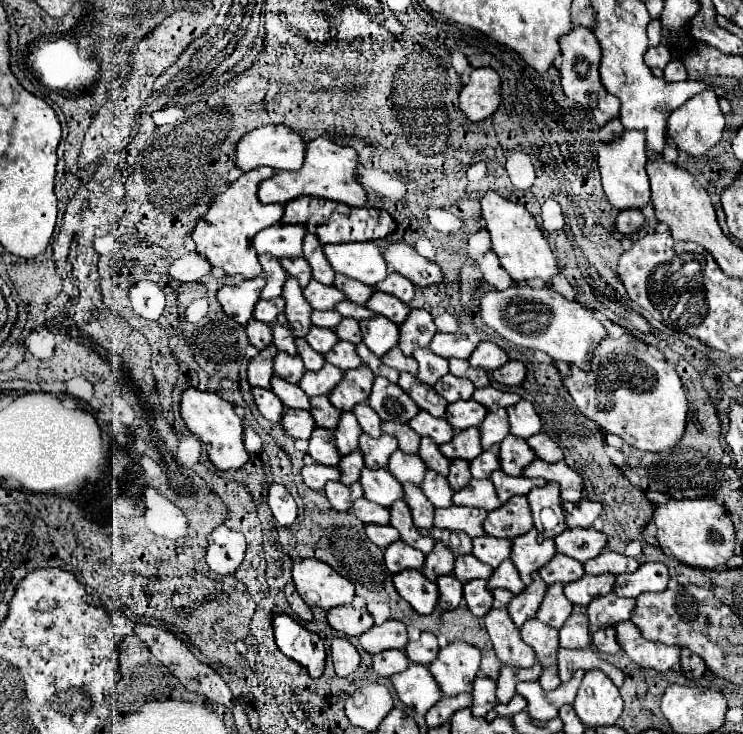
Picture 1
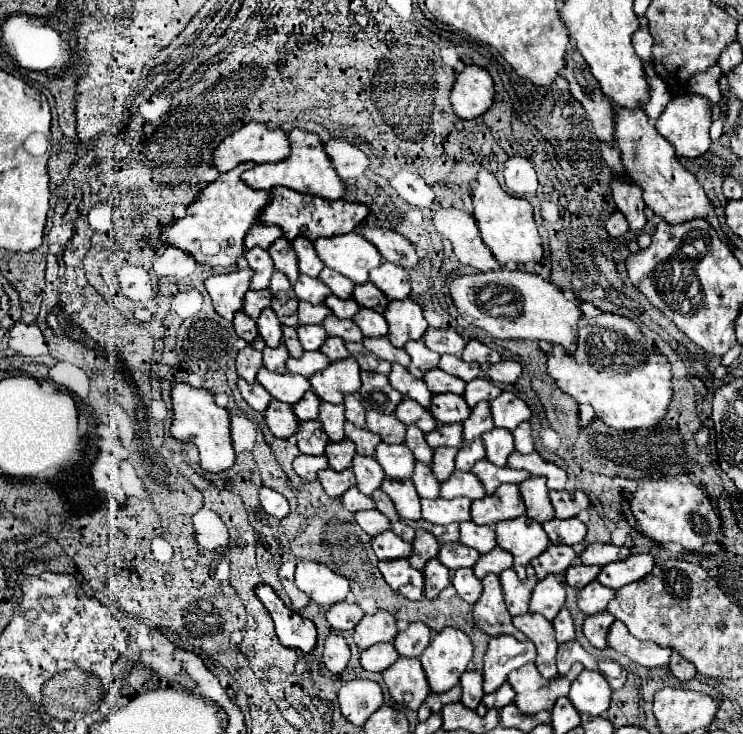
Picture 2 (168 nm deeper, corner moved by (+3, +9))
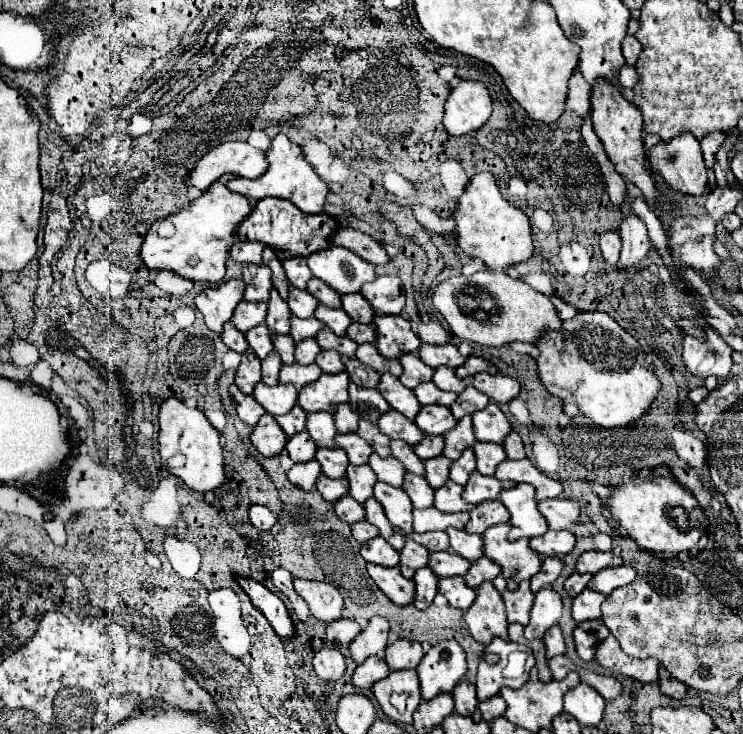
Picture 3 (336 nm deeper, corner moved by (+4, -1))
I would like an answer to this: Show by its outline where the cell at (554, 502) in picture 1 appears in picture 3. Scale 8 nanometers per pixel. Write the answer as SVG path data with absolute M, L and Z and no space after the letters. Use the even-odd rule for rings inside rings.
M516 484L510 490L502 490L498 498L510 512L510 526L512 526L508 536L510 541L534 538L548 532L548 524L544 522L544 518L540 518L540 512L536 510L532 486Z

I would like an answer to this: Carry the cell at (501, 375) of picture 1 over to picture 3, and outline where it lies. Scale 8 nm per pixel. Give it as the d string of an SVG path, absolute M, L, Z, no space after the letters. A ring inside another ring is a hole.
M486 372L476 374L472 386L478 392L486 394L490 400L494 400L500 406L514 400L518 396L518 392L520 392L520 384L514 378L504 376L504 374L496 374L496 376L490 376Z

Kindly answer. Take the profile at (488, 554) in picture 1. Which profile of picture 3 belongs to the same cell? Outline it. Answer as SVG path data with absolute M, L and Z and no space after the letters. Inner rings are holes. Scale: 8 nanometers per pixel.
M448 528L446 530L450 536L450 548L466 558L468 562L476 562L478 558L484 556L484 550L480 546L480 536L478 534L468 534L464 530L456 530L456 528Z

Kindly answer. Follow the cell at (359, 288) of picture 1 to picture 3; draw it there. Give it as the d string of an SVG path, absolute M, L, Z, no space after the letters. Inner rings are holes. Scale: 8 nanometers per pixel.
M310 278L306 290L324 306L328 308L340 308L340 294L336 294L336 290L328 288L328 284L324 284L318 278Z

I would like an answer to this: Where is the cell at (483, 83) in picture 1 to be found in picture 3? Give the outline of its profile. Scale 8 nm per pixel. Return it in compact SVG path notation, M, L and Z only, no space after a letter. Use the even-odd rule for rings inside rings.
M462 80L446 100L444 128L452 136L472 134L490 118L492 100L482 82Z

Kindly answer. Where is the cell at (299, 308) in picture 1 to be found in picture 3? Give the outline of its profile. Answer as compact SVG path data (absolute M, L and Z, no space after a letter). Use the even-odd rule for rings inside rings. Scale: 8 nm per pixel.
M276 288L270 290L270 302L268 302L268 316L266 316L266 324L270 330L278 332L278 334L288 334L290 330L290 310L288 304L276 294Z

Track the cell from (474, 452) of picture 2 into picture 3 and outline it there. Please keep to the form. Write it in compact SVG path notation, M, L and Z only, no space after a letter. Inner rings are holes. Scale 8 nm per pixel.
M466 448L458 460L450 464L450 480L464 486L468 482L468 476L476 470L476 458L472 448Z

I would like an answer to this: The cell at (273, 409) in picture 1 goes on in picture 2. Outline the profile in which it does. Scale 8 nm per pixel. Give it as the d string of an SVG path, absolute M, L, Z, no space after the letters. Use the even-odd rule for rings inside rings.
M239 378L237 386L239 386L239 390L241 390L241 396L245 398L245 402L247 402L253 410L257 410L257 412L265 412L265 410L267 410L269 402L271 402L271 394L269 394L259 382L249 384L247 380Z

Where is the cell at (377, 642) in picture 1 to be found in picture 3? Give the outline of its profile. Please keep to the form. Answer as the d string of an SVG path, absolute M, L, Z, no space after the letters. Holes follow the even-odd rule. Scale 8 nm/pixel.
M374 616L370 618L368 626L352 640L350 656L356 664L362 664L370 656L384 654L386 644L388 644L388 620L382 616Z

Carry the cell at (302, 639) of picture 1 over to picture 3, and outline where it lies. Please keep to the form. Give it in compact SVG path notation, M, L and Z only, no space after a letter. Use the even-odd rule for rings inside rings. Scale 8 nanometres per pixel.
M238 576L236 580L246 590L252 604L268 618L268 622L272 624L272 628L276 630L276 634L282 640L294 636L294 628L292 628L292 620L288 616L288 610L286 610L284 602L276 594L272 594L264 584L260 584L260 582L252 580L252 578Z

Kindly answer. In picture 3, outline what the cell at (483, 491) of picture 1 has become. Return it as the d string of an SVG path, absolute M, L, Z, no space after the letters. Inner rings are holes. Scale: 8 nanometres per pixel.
M446 480L444 486L434 490L434 506L440 512L464 512L474 508L472 504L462 500L462 486L452 480Z

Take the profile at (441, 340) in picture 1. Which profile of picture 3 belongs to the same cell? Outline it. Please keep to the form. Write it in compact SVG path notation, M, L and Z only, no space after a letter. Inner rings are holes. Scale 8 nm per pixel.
M422 344L418 348L418 356L432 368L438 366L450 366L450 368L458 368L464 364L464 356L458 352L458 348L454 344L442 344L442 346L432 346L432 344Z

